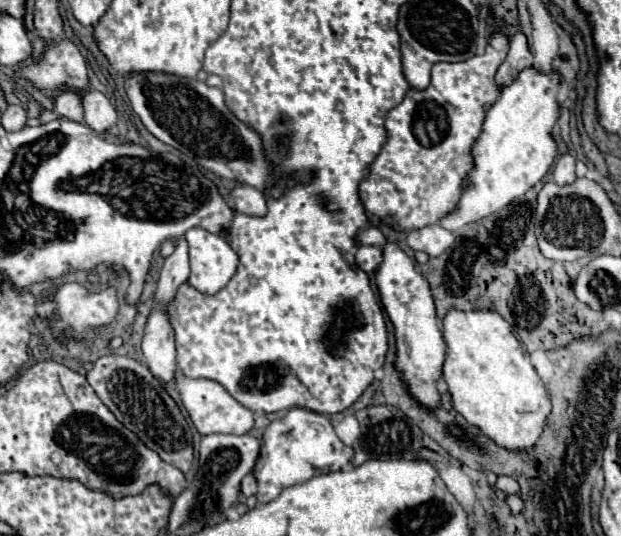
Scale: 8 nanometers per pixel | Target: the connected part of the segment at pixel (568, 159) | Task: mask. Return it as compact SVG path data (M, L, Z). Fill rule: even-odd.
M561 155L553 165L553 181L557 185L569 185L577 179L575 175L575 159L571 155Z

